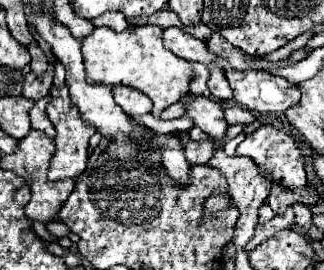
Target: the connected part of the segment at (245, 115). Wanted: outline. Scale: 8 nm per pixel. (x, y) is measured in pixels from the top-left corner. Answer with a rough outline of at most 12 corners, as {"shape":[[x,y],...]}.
{"shape":[[231,106],[225,110],[227,122],[251,124],[255,122],[253,112]]}

